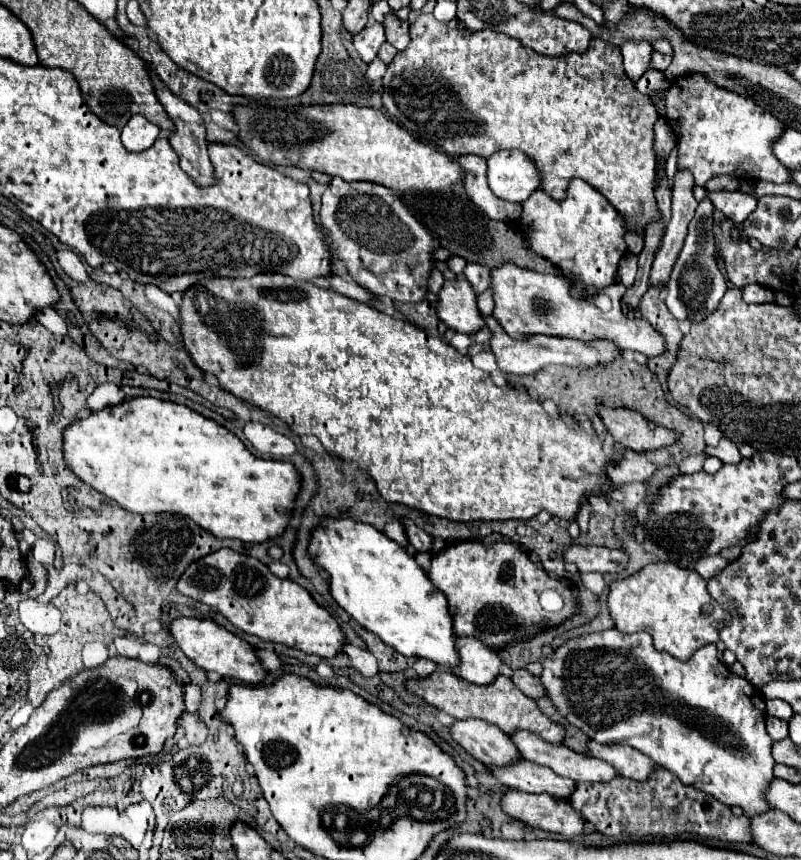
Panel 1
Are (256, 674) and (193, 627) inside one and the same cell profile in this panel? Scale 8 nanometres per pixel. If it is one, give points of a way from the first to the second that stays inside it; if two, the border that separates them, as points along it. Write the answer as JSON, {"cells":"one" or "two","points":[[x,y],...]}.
{"cells":"one","points":[[234,666],[226,649],[200,639],[185,631]]}

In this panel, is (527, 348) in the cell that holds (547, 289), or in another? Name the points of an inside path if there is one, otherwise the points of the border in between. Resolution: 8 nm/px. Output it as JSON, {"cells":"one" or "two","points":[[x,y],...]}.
{"cells":"two","points":[[493,315],[510,335],[519,336],[520,339],[523,339],[526,335],[544,334],[574,338],[587,342],[599,340],[614,342]]}

